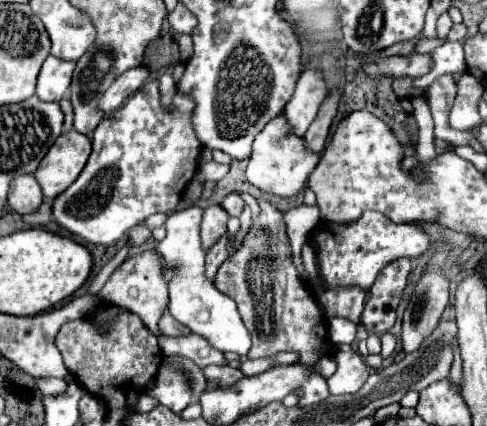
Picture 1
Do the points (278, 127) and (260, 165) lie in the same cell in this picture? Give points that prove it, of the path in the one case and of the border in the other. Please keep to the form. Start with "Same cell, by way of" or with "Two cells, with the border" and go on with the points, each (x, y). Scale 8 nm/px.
Same cell, by way of (267, 146)

